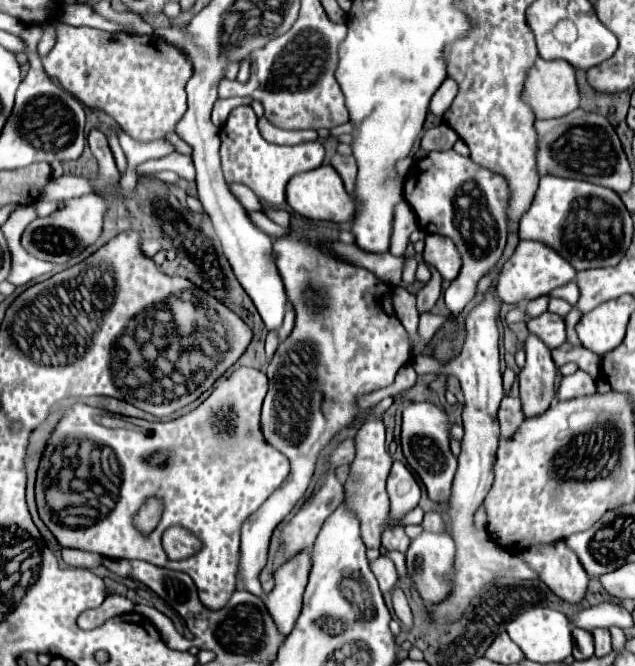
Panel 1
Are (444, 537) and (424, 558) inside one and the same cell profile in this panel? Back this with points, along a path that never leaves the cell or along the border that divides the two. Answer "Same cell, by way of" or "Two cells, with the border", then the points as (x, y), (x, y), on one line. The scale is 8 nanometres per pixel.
Same cell, by way of (431, 547)

